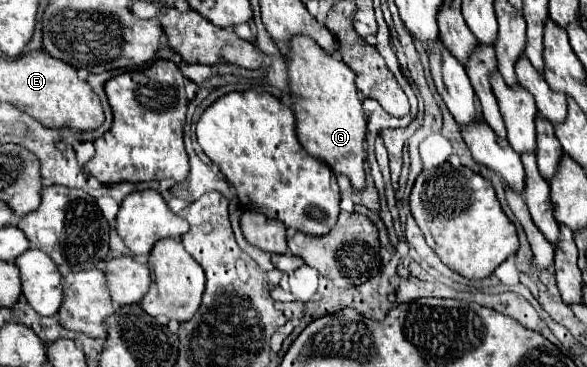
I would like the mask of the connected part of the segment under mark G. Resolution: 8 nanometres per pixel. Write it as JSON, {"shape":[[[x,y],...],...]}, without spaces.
{"shape":[[[296,37],[290,47],[290,61],[288,61],[288,73],[290,73],[290,91],[294,97],[294,115],[296,115],[296,133],[300,139],[300,145],[316,159],[324,161],[334,173],[346,175],[348,181],[356,191],[364,191],[366,187],[366,113],[362,109],[362,99],[358,97],[356,89],[356,75],[354,71],[340,61],[334,55],[326,55],[316,41],[308,41],[308,37]]]}

